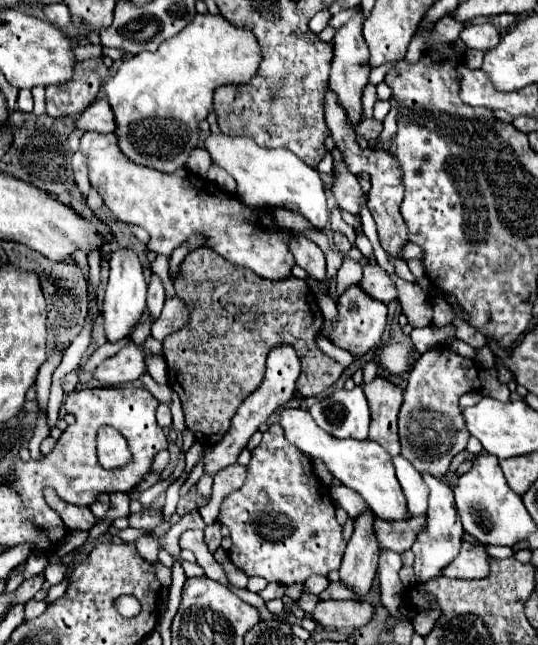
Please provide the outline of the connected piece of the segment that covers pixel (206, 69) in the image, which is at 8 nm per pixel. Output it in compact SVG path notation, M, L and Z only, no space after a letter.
M205 13L205 15L195 15L193 21L183 29L179 31L177 35L173 35L173 39L167 39L165 43L161 43L161 47L155 51L155 53L147 53L147 51L141 51L137 53L135 57L129 57L121 63L119 71L105 83L105 97L107 101L111 103L113 107L113 113L115 113L115 121L117 121L117 137L119 137L119 149L135 163L139 165L145 165L145 167L153 167L157 171L165 171L165 173L171 173L179 167L185 167L187 165L187 155L189 151L195 147L197 139L199 139L199 123L211 113L211 101L213 101L213 91L221 85L229 85L229 83L247 83L255 73L257 73L257 67L261 63L261 49L259 49L259 43L255 39L255 35L247 29L247 27L237 27L233 23L229 23L225 17L221 15L213 15L213 13Z

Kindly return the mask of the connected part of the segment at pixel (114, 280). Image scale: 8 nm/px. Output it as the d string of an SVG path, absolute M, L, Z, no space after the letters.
M119 249L119 251L111 253L109 265L111 265L111 275L109 275L109 285L105 291L101 315L103 315L103 327L105 327L107 341L117 343L121 339L127 339L131 333L131 327L141 319L141 315L145 311L147 283L143 277L141 263L131 249Z

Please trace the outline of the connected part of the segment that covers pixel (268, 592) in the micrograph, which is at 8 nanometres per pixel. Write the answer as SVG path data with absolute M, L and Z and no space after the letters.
M269 583L269 585L267 585L259 595L263 597L263 601L283 597L283 595L285 595L285 585L281 585L281 583Z

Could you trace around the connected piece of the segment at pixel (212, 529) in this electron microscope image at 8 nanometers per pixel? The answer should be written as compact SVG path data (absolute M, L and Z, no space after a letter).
M217 517L217 521L213 525L205 527L205 543L209 545L211 551L217 551L217 547L221 545L221 539L223 539L223 535L221 535L221 523L219 523L219 517Z

